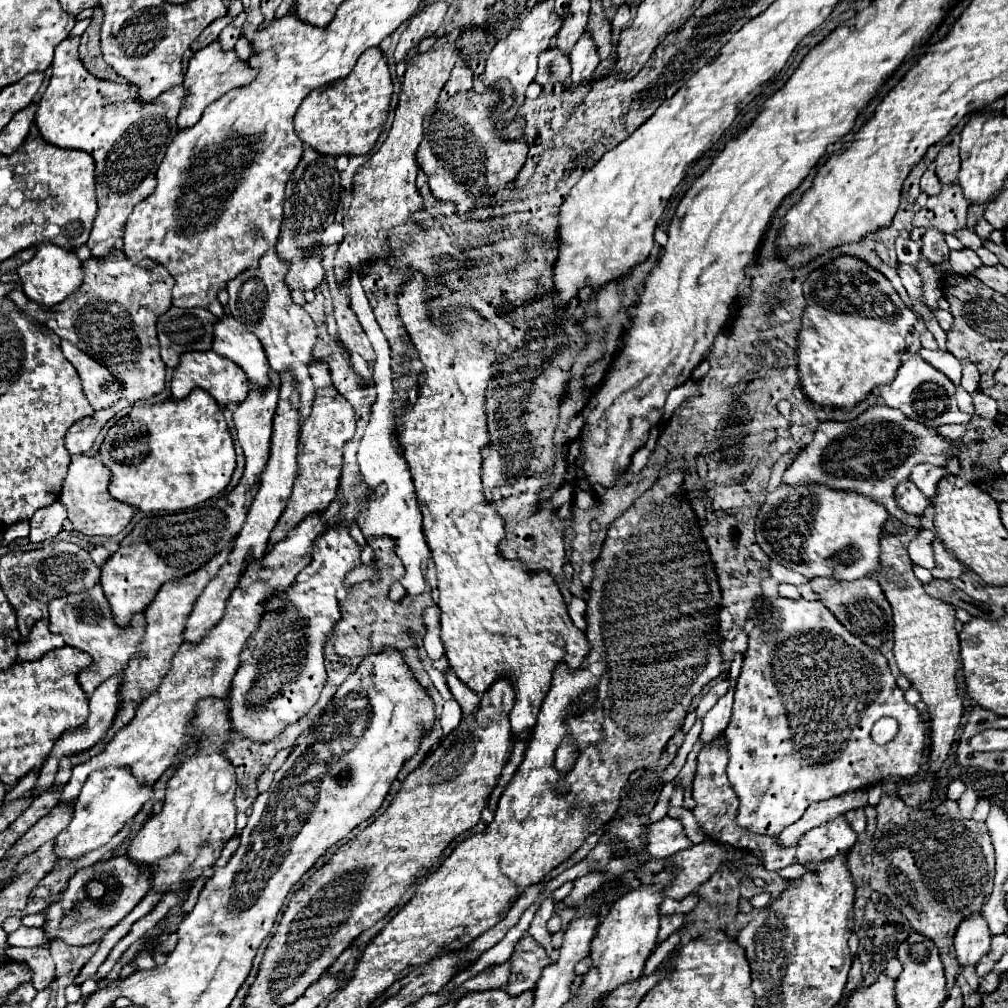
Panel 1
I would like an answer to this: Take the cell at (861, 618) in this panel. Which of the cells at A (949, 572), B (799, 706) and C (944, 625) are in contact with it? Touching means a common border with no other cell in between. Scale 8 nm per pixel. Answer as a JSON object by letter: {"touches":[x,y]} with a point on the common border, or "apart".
{"A":"apart","B":{"touches":[845,627]},"C":{"touches":[892,620]}}

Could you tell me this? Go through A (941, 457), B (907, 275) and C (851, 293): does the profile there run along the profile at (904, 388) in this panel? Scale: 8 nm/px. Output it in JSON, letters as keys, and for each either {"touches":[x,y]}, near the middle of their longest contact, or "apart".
{"A":{"touches":[909,417]},"B":"apart","C":{"touches":[892,380]}}

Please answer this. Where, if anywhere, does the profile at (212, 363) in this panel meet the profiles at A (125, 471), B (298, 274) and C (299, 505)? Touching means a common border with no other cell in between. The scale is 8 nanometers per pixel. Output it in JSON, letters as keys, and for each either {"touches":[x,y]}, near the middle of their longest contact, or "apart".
{"A":{"touches":[205,392]},"B":"apart","C":"apart"}

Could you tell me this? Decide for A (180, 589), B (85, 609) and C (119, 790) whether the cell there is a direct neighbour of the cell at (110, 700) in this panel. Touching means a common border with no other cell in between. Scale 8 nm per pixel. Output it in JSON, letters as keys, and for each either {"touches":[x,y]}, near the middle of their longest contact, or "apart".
{"A":{"touches":[119,688]},"B":{"touches":[104,681]},"C":"apart"}

